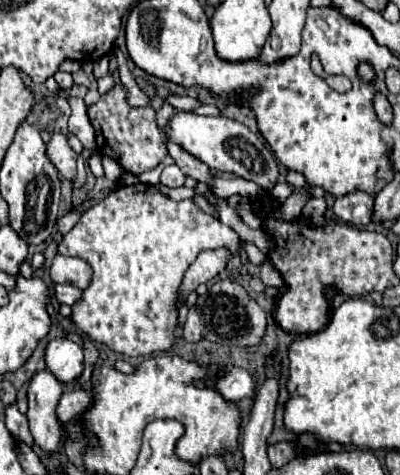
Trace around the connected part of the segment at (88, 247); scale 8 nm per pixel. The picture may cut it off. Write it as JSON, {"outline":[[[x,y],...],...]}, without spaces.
{"outline":[[[135,183],[125,185],[109,193],[101,203],[93,205],[79,223],[61,239],[59,255],[81,257],[93,267],[93,281],[83,291],[83,299],[73,305],[73,323],[87,333],[93,341],[105,343],[109,349],[123,353],[127,357],[145,357],[167,353],[173,347],[177,335],[175,325],[165,325],[165,321],[175,321],[177,311],[173,307],[177,289],[183,281],[187,267],[203,249],[231,249],[231,255],[239,255],[241,239],[217,217],[205,213],[195,205],[193,199],[173,201],[163,195],[155,185]]]}

